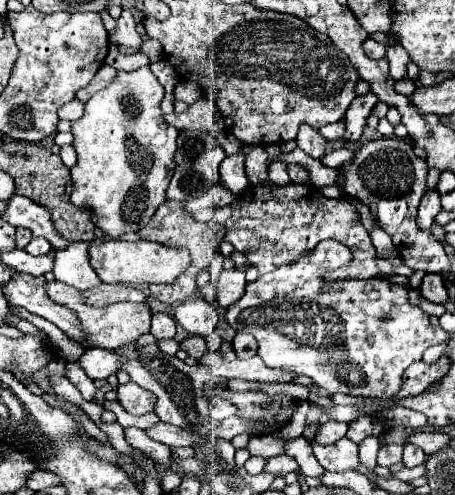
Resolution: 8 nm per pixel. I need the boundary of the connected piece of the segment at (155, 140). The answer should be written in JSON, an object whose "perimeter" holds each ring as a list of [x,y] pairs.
{"perimeter":[[[149,66],[133,72],[121,70],[107,88],[85,102],[85,114],[71,122],[77,152],[77,164],[71,168],[71,200],[75,206],[87,208],[95,226],[109,238],[137,232],[167,200],[165,190],[179,132],[163,118],[163,96],[165,90]]]}

